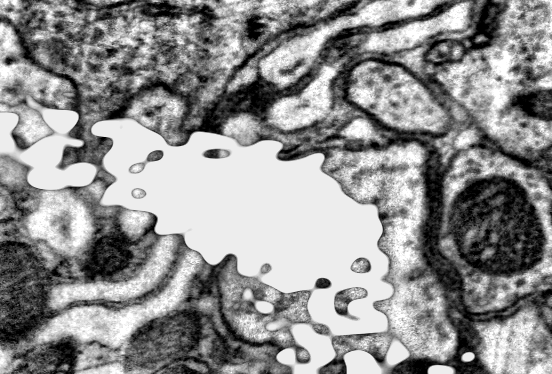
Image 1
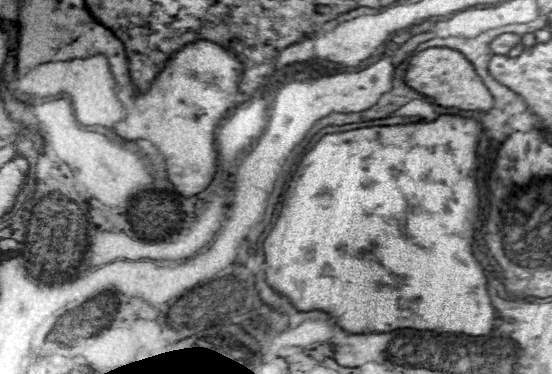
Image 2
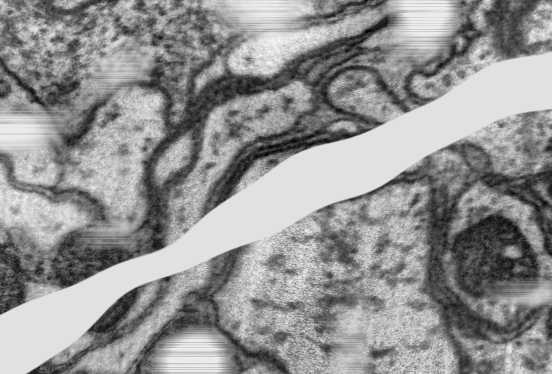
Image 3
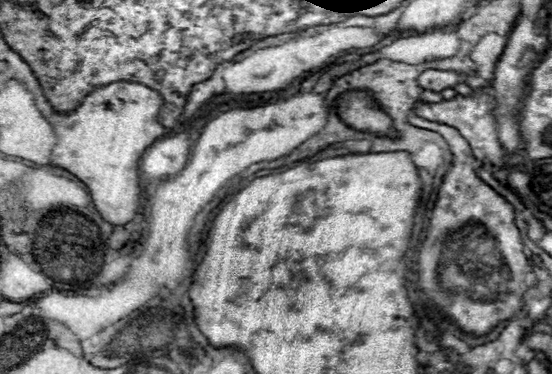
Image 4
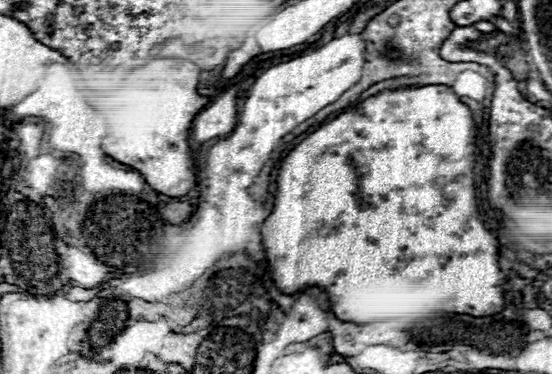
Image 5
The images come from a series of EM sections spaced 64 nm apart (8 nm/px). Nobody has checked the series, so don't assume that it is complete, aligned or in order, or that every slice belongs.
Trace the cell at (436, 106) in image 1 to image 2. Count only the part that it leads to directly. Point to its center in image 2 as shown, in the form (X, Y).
(440, 73)

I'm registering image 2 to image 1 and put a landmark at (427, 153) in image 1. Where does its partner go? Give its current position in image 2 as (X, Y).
(473, 136)

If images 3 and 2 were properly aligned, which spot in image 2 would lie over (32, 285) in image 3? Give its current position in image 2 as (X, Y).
(97, 229)

